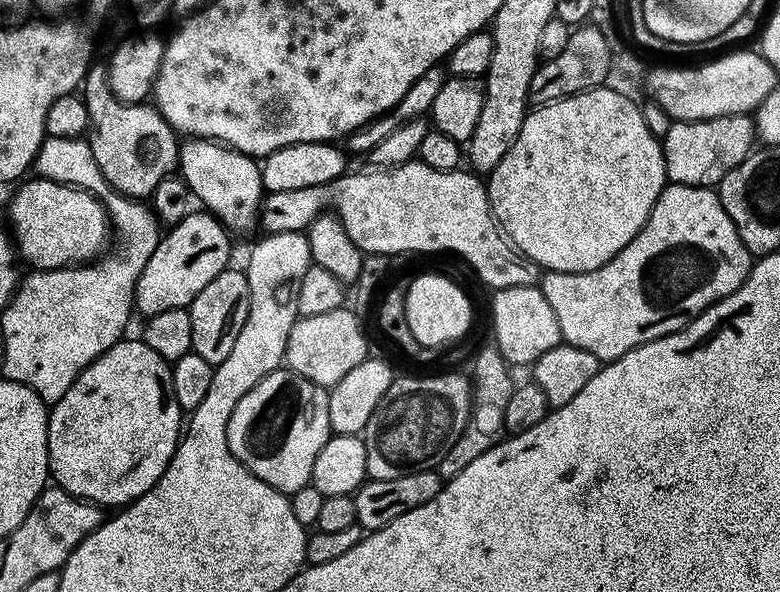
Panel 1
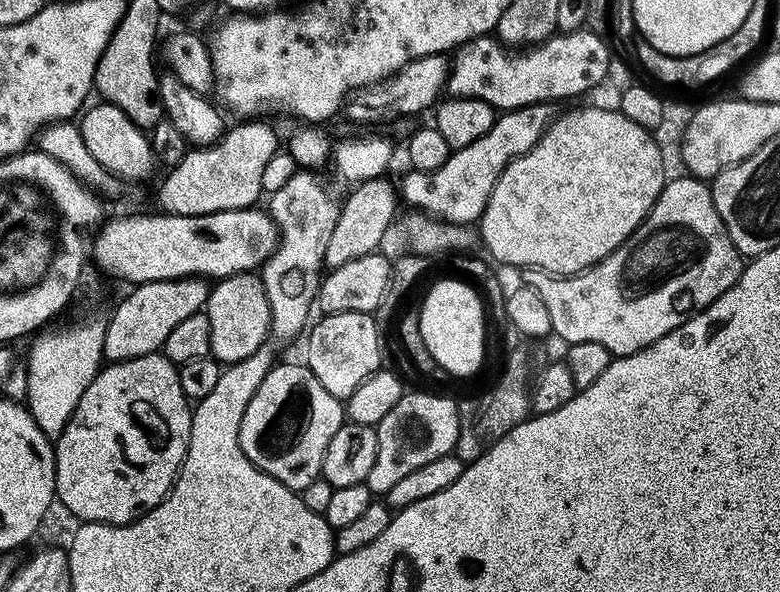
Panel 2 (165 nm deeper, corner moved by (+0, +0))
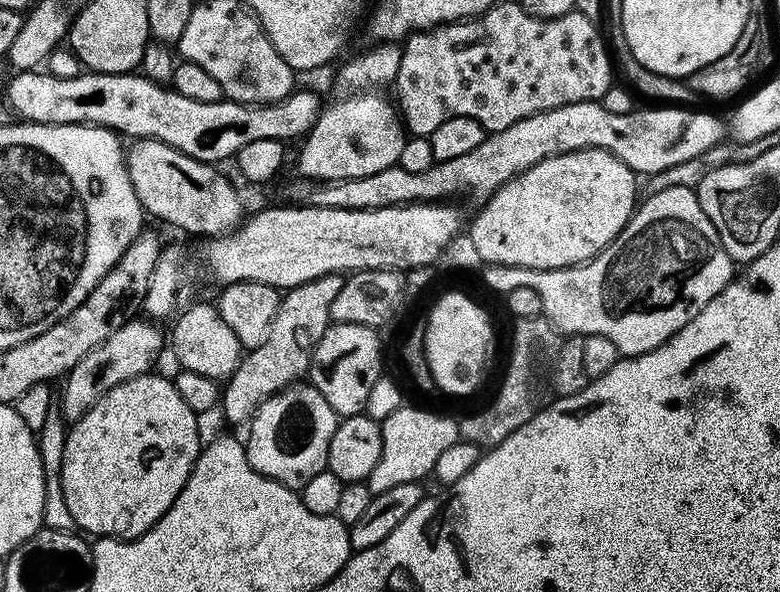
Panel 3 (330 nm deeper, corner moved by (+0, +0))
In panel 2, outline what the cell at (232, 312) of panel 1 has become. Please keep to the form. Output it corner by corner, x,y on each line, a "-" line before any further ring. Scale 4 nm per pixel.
255,271
235,273
211,285
206,305
210,322
210,355
221,365
237,364
265,345
272,330
266,286

